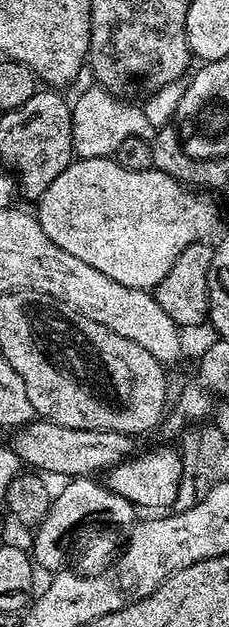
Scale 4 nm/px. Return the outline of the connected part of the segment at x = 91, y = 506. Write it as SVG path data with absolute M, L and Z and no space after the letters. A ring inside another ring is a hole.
M94 477L72 478L66 485L67 487L59 495L56 493L52 497L51 506L48 508L46 516L38 522L33 530L35 539L32 540L31 546L29 545L29 553L34 565L40 571L59 572L64 569L61 564L63 534L66 534L67 526L70 526L72 522L78 522L85 516L115 519L115 521L127 521L129 517L133 522L137 518L137 507L132 502L127 500L125 496L113 492L102 481L96 480Z

